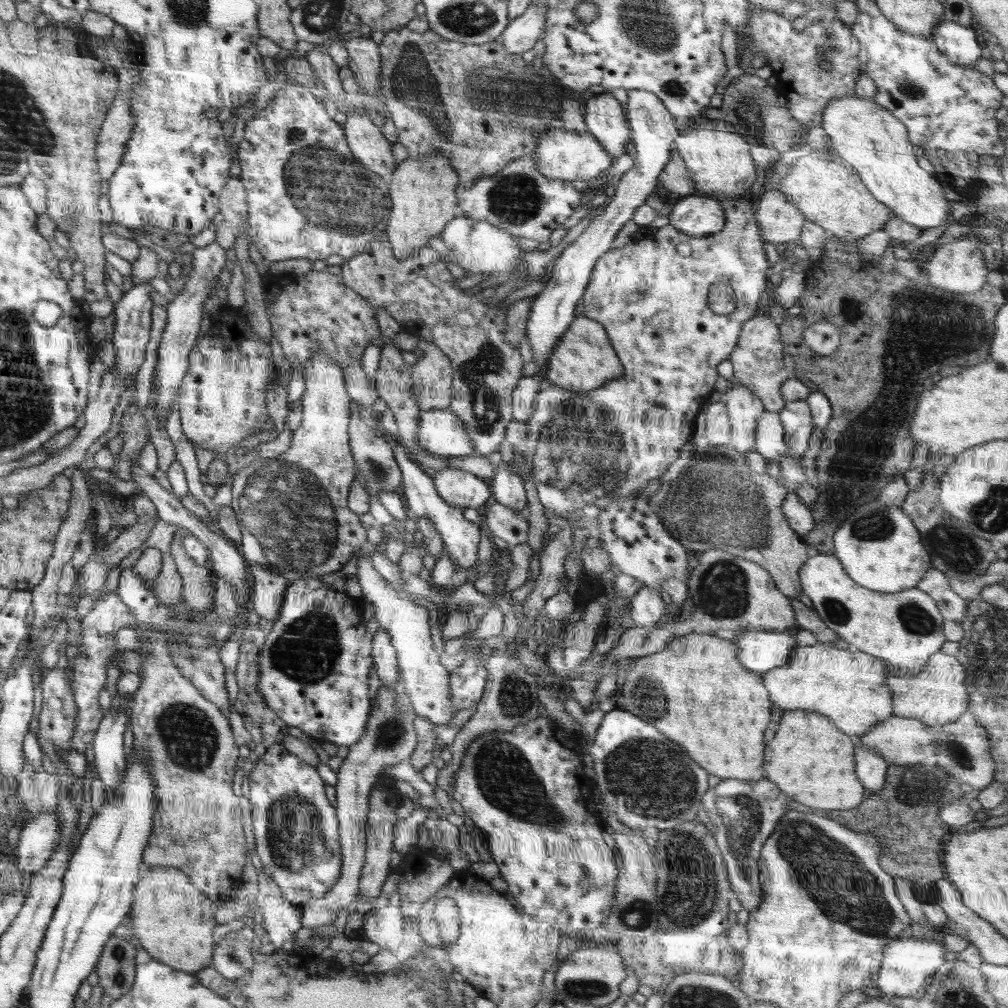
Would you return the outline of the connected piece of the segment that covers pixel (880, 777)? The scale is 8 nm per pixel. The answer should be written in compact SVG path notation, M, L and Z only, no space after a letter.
M857 736L852 740L856 744L856 776L865 790L880 790L888 772L887 762L877 752L861 747Z

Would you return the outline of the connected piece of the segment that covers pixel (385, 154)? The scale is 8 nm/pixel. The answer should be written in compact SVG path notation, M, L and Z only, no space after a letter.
M358 110L347 113L343 129L347 146L364 167L385 179L392 176L396 168L393 144L383 137L381 128L372 123L368 114Z

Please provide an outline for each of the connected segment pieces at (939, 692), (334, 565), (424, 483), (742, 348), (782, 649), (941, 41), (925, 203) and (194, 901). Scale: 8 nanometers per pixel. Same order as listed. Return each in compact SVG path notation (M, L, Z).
M941 650L935 652L917 675L887 677L892 692L893 716L918 719L935 729L954 722L969 708L965 680L965 668L955 655L944 654Z
M318 351L317 355L314 355L305 364L303 372L306 389L301 398L303 404L302 422L300 427L292 433L290 449L276 458L262 458L260 463L254 462L253 466L247 466L232 476L231 508L234 510L244 533L243 547L241 547L244 557L247 559L248 564L262 565L265 569L268 569L268 572L274 572L274 574L282 576L288 583L304 579L321 578L325 574L340 571L353 558L355 552L360 550L361 546L367 542L367 531L362 527L360 516L348 508L347 499L349 498L351 484L355 480L356 473L348 434L351 399L346 390L343 370L334 362L334 359L326 356L322 351Z
M396 444L394 446L394 458L399 464L401 470L402 482L400 492L402 493L405 506L411 516L418 518L426 518L430 520L430 524L434 524L434 528L438 530L442 544L444 544L444 552L448 554L448 558L464 570L473 570L479 564L478 545L481 538L481 530L478 524L469 522L464 517L464 510L447 504L436 492L434 488L432 474L430 471L425 472L418 467L416 463L408 458L408 452L404 446Z
M754 315L742 325L736 348L729 356L733 364L733 378L753 392L762 402L768 412L778 413L787 403L780 392L785 380L790 374L784 365L783 344L781 343L779 324L766 315Z
M789 630L740 631L734 639L738 645L738 660L750 672L763 675L772 668L780 668L798 647Z
M942 20L934 28L931 40L937 50L956 66L972 67L982 58L982 49L976 38L976 27L966 27L950 20Z
M857 95L838 97L825 106L821 126L830 137L830 149L850 162L874 198L891 208L896 217L923 231L951 222L954 203L946 200L934 174L917 164L916 148L909 141L906 126L888 109Z
M150 867L146 875L137 883L132 915L129 915L129 921L131 932L140 940L145 951L154 960L172 966L178 971L193 974L210 964L212 950L215 949L212 926L216 926L214 914L212 914L212 899L195 886L190 877L182 872L182 869Z

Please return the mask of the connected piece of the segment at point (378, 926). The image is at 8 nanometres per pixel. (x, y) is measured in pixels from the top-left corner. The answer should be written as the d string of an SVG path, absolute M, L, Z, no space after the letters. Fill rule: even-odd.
M391 903L383 908L372 909L363 918L361 934L364 939L382 949L397 948L402 942L405 923L401 907Z

